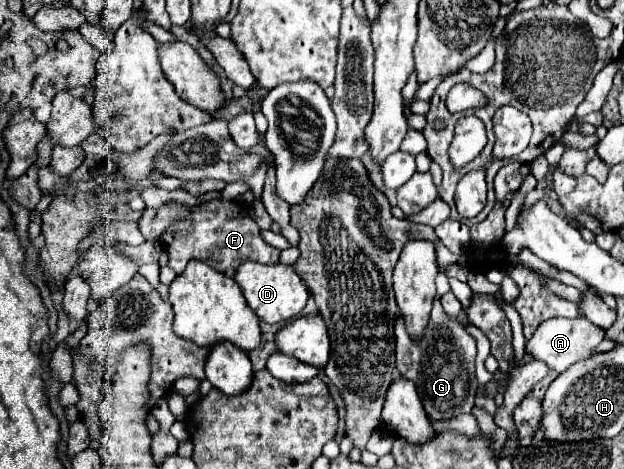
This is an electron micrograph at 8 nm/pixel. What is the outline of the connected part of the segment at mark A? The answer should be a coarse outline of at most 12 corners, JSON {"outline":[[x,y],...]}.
{"outline":[[586,317],[544,321],[526,353],[562,373],[586,359],[604,329]]}

